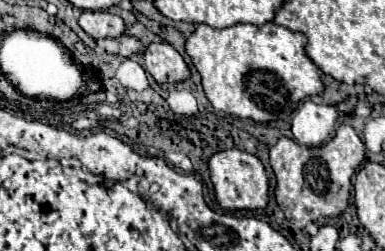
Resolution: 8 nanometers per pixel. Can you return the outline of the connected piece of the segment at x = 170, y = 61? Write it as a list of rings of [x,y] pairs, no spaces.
[[[153,42],[143,52],[145,70],[155,78],[159,86],[175,84],[189,76],[189,68],[181,54],[167,42]]]

